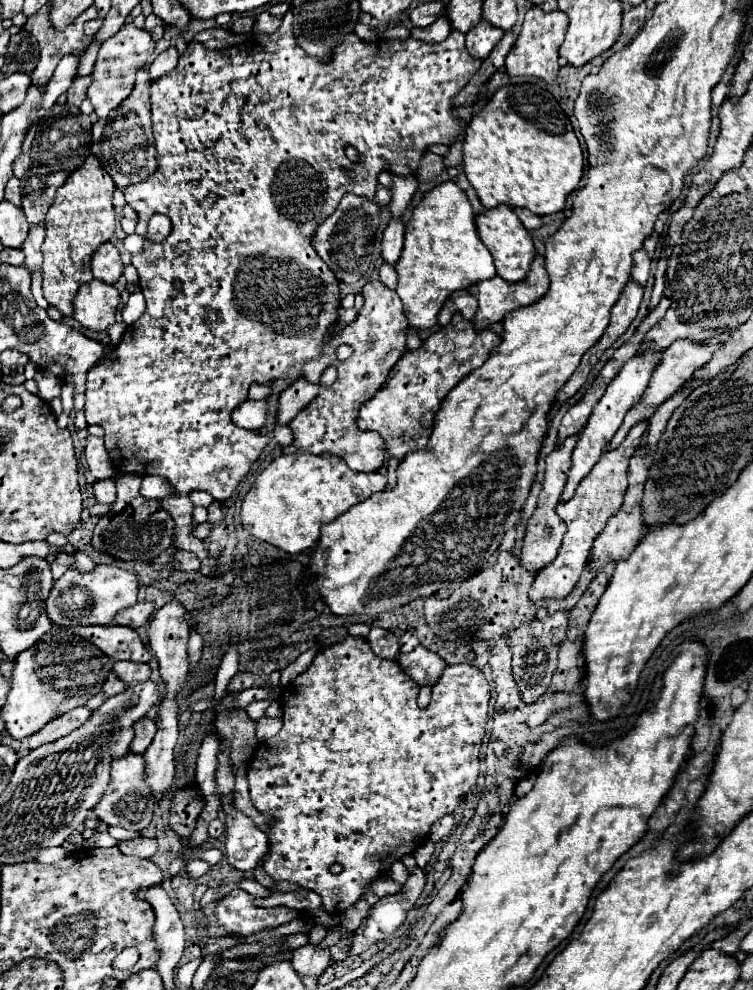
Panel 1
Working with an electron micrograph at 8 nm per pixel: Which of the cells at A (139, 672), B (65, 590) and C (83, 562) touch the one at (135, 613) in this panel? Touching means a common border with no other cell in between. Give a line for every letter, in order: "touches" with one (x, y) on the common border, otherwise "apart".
A: apart
B: touches (122, 609)
C: apart

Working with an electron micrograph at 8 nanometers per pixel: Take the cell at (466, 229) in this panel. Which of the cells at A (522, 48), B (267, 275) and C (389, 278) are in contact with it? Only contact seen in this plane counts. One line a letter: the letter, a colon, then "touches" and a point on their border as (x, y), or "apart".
A: apart
B: touches (402, 307)
C: touches (396, 277)

